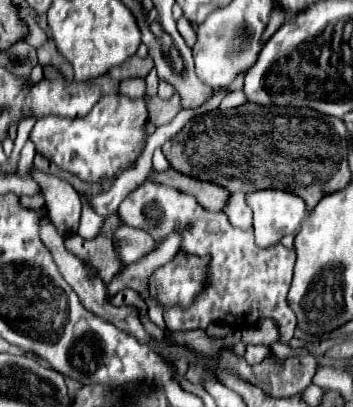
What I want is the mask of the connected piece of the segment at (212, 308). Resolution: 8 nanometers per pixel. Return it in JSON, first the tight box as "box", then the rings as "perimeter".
{"box":[119,179,297,343],"perimeter":[[[145,179],[135,191],[131,191],[123,203],[119,205],[119,215],[123,219],[125,225],[129,227],[137,227],[143,229],[147,233],[151,233],[155,239],[165,239],[171,231],[179,229],[183,233],[183,243],[181,249],[185,249],[187,253],[195,253],[195,255],[209,255],[211,257],[211,265],[209,265],[209,287],[197,295],[197,301],[193,301],[193,305],[189,309],[181,309],[181,307],[171,307],[165,309],[165,323],[167,329],[173,331],[187,331],[187,329],[205,329],[209,323],[213,321],[229,321],[235,327],[249,327],[265,317],[271,317],[277,321],[279,331],[281,331],[281,343],[289,343],[297,325],[297,317],[293,315],[293,309],[289,307],[287,301],[287,293],[289,293],[289,285],[293,279],[293,267],[295,267],[295,251],[283,247],[281,243],[273,245],[273,247],[257,247],[255,239],[253,239],[253,231],[243,231],[243,229],[235,229],[229,219],[225,219],[223,213],[211,213],[205,211],[205,207],[201,207],[197,201],[191,199],[193,195],[181,195],[181,191],[173,191],[171,187],[161,187],[157,183],[153,183],[151,179]]]}

